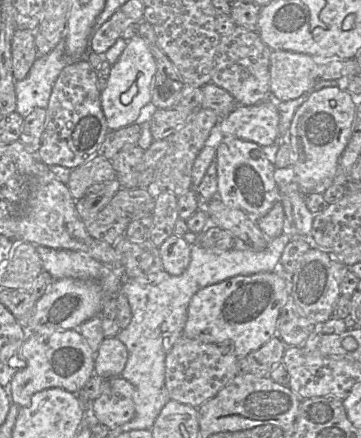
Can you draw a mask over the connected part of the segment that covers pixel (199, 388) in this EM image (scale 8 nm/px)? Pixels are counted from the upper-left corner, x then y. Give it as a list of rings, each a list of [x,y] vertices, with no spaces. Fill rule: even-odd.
[[[184,334],[175,342],[165,360],[165,385],[169,398],[198,409],[213,398],[222,388],[239,374],[239,360],[230,342],[207,343],[186,337]]]

